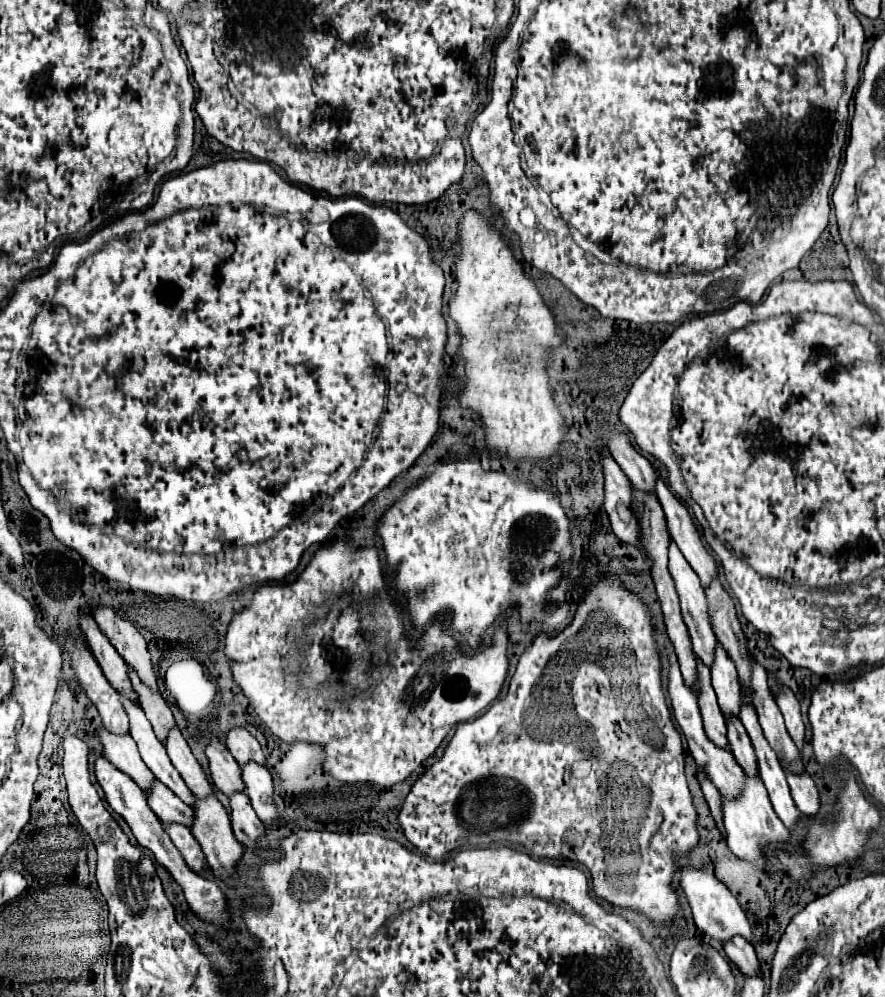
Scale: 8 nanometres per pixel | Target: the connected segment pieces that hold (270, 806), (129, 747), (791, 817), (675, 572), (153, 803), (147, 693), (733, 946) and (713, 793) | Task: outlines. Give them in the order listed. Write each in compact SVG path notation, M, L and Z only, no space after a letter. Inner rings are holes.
M247 763L241 767L241 771L243 771L243 781L247 785L247 795L251 799L251 805L255 809L257 817L267 825L277 825L279 813L277 813L277 805L273 801L271 773L257 763Z
M99 729L99 737L105 757L117 769L127 773L143 791L149 791L149 783L153 783L153 773L149 771L149 767L145 767L131 735L113 735L107 729Z
M743 705L739 717L751 737L751 743L753 743L753 749L755 749L755 755L759 761L759 775L761 775L761 781L765 783L767 793L769 793L769 801L773 803L777 817L789 829L793 829L801 821L801 811L797 811L797 807L791 799L785 771L783 771L775 751L769 747L767 739L763 737L763 731L761 731L761 725L757 721L757 713L753 711L753 707Z
M673 541L669 545L669 571L681 599L685 625L693 639L693 651L707 667L713 667L713 647L717 645L717 637L713 635L713 627L709 627L709 617L705 615L705 591L697 573L689 567Z
M155 783L151 793L147 793L147 801L163 823L181 823L187 829L193 827L193 809L181 803L181 799L173 795L173 791L169 791L169 787L165 787L163 783Z
M133 669L129 671L129 677L133 683L133 689L139 693L141 709L145 711L147 719L151 721L157 739L161 743L165 743L165 735L169 735L169 731L175 727L175 717L173 717L169 705L165 703L165 699L161 695L153 695L151 689L141 683L141 679L137 677L137 673Z
M743 937L731 939L731 943L725 943L723 949L725 949L727 957L739 967L739 971L743 975L761 977L761 965L759 965L759 959L755 955L755 949Z
M699 769L699 783L701 783L701 789L703 789L705 801L709 805L709 811L713 815L713 819L715 819L715 823L717 823L723 839L725 839L725 829L721 827L721 793L719 793L719 789L713 783L709 783L709 777L701 769Z

